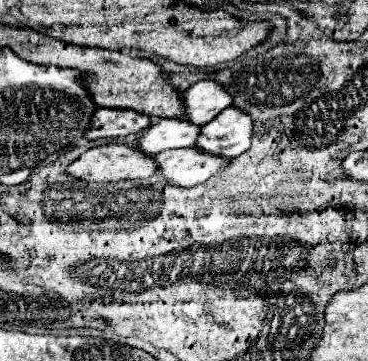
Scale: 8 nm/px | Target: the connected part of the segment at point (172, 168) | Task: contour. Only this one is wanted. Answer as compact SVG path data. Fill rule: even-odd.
M198 148L166 150L156 154L160 174L174 186L196 186L210 176L222 172L232 158L218 158L218 154L200 154Z

